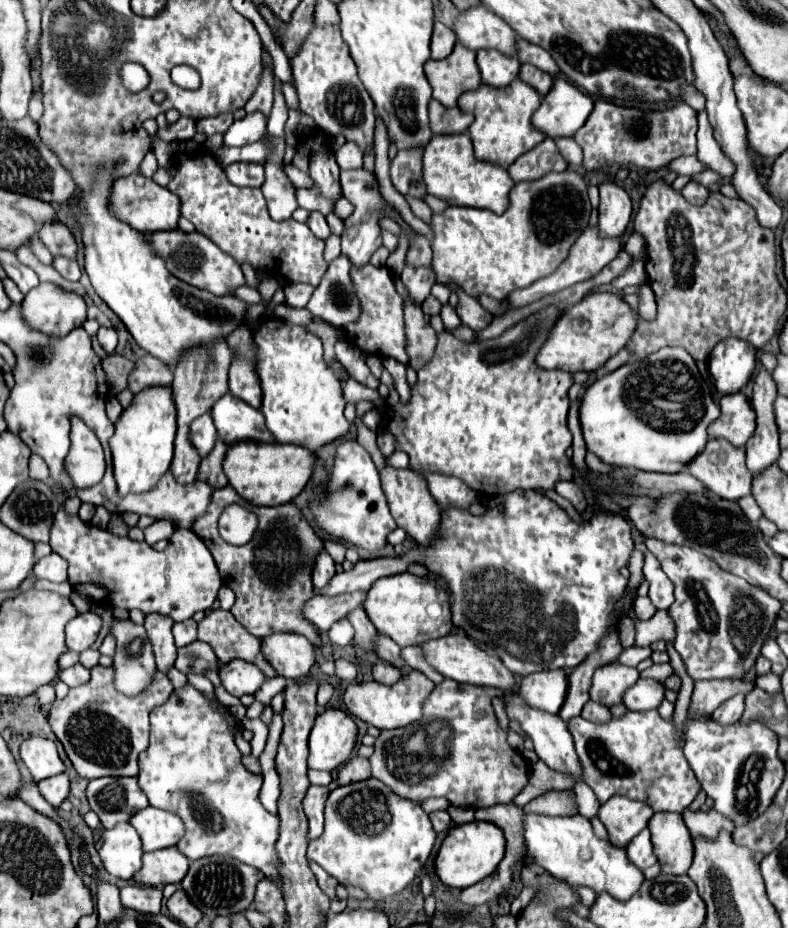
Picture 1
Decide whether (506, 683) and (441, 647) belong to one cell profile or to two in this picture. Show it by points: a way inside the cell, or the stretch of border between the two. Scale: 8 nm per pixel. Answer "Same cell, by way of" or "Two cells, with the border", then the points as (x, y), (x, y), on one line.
Same cell, by way of (487, 670)

